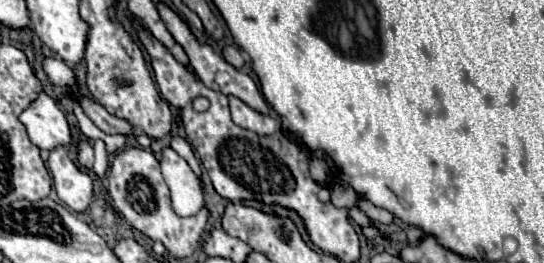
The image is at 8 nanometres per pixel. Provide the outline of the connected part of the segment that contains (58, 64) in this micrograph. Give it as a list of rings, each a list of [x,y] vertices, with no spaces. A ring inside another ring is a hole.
[[[47,58],[43,60],[43,68],[49,76],[49,80],[57,86],[69,86],[71,92],[75,92],[77,86],[77,78],[73,74],[73,70],[63,62],[63,60],[55,60],[55,58]]]

